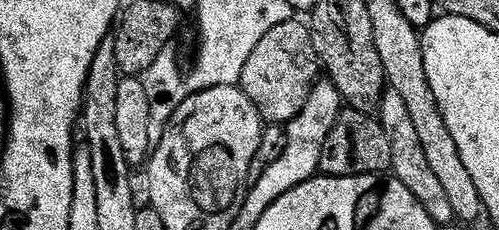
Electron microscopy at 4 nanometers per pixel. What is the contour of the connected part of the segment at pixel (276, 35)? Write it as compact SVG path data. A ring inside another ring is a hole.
M294 17L283 25L275 25L275 29L271 29L271 33L267 33L267 37L263 37L259 45L255 45L251 57L247 57L247 65L243 65L243 77L239 86L247 93L247 97L251 97L262 120L269 125L288 125L299 113L299 109L303 109L314 83L319 79L319 60L315 45L309 36L308 26L304 22L300 23L299 19Z

